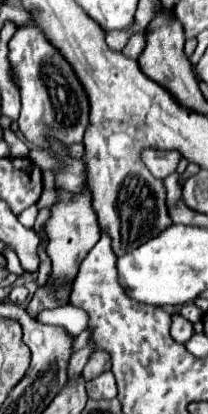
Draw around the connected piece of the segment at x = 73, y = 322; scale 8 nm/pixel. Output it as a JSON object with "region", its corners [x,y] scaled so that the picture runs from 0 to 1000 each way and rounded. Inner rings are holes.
{"region":[[[317,734],[317,739],[260,744],[260,749],[212,749],[212,754],[192,754],[183,773],[212,778],[212,783],[308,787],[317,797],[346,802],[346,812],[375,812],[375,807],[413,792],[423,763],[413,763],[413,754],[394,754],[385,744],[356,744],[346,734]]]}

